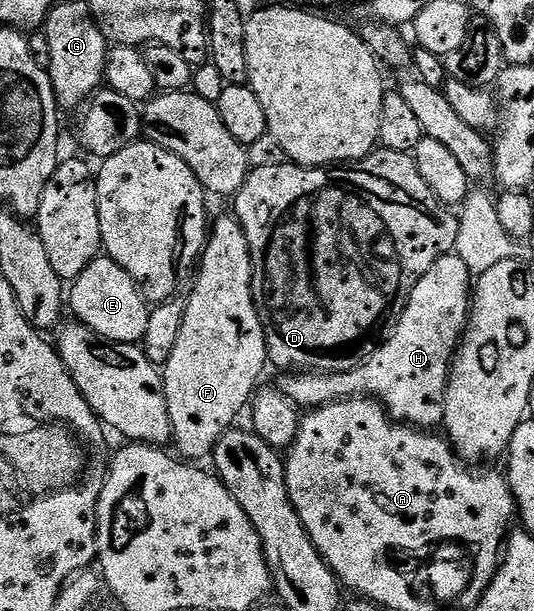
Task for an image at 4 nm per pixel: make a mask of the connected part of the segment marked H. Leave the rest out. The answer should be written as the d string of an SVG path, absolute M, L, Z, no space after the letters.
M448 253L420 276L404 312L371 358L348 374L298 372L283 377L286 379L280 383L280 389L291 402L302 408L326 406L343 398L372 398L382 403L393 421L433 431L443 425L446 385L454 355L468 325L471 305L470 269L458 254Z

